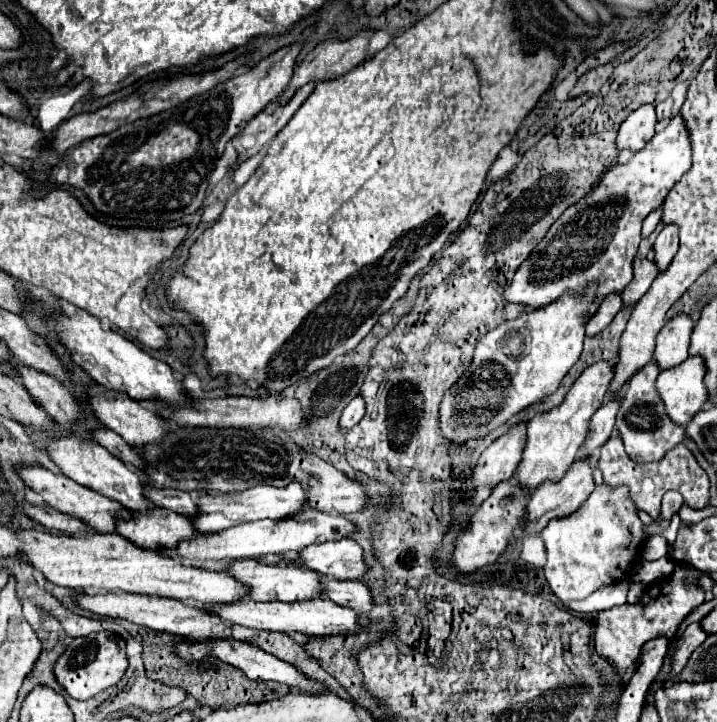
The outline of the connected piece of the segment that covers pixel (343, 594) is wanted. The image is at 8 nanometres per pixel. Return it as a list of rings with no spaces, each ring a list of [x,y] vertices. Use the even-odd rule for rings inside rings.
[[[324,579],[324,597],[336,601],[338,605],[348,605],[350,609],[356,609],[358,613],[370,613],[376,603],[372,597],[372,589],[362,581],[336,581],[336,579]]]

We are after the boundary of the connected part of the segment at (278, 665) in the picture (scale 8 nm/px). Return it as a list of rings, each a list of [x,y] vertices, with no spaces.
[[[220,639],[220,641],[200,641],[200,643],[180,643],[176,647],[176,653],[180,657],[184,657],[186,661],[200,661],[208,655],[212,657],[218,657],[220,661],[226,661],[238,669],[242,669],[246,673],[246,677],[250,679],[262,679],[262,681],[278,681],[278,683],[286,683],[290,687],[298,687],[302,691],[312,691],[316,695],[322,695],[326,693],[326,683],[320,681],[320,679],[312,679],[308,675],[304,675],[298,667],[294,667],[292,663],[288,661],[282,661],[266,651],[262,651],[260,647],[252,645],[252,643],[246,643],[246,641],[236,641],[236,639]]]

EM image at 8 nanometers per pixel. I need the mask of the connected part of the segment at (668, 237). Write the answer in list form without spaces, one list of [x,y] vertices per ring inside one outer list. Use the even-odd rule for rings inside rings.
[[[666,223],[664,225],[664,229],[656,237],[654,251],[656,251],[654,261],[656,261],[658,269],[664,271],[678,251],[678,227],[676,227],[676,223]]]

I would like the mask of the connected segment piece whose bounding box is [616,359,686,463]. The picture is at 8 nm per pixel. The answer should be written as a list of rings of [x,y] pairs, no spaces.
[[[652,359],[650,363],[644,365],[644,369],[640,369],[628,383],[622,405],[620,405],[620,413],[616,415],[616,427],[622,435],[626,453],[638,461],[658,461],[660,457],[664,457],[664,453],[668,449],[672,449],[674,445],[678,445],[680,441],[684,441],[686,437],[686,427],[674,423],[664,407],[664,401],[660,399],[660,393],[656,389],[656,377],[660,375],[660,367],[658,363]]]

